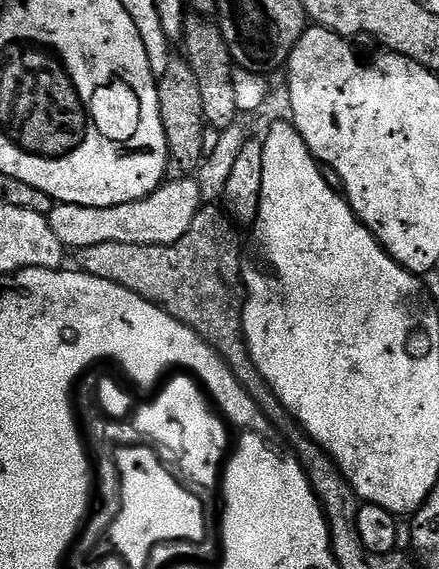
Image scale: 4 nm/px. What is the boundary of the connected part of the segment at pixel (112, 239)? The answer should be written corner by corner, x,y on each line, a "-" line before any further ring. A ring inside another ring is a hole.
180,176
158,187
147,198
108,208
88,208
80,204
58,204
48,216
56,240
74,252
92,248
96,244
144,244
171,246
192,228
199,210
204,205
202,189
190,176
-
174,181
174,182
170,182
-
170,182
170,183
169,183

